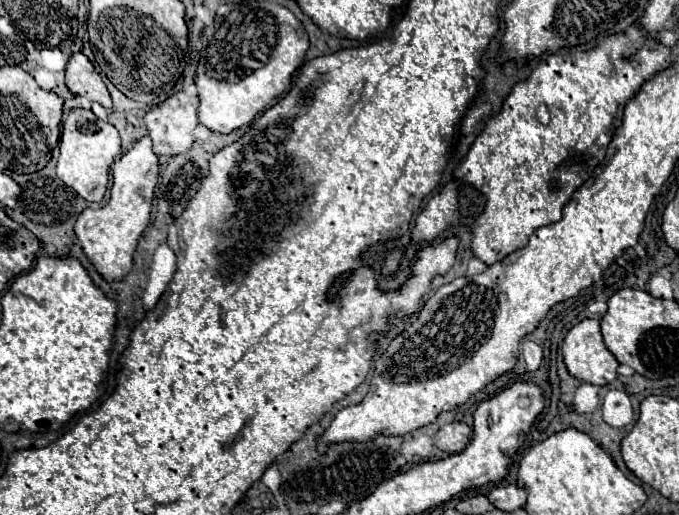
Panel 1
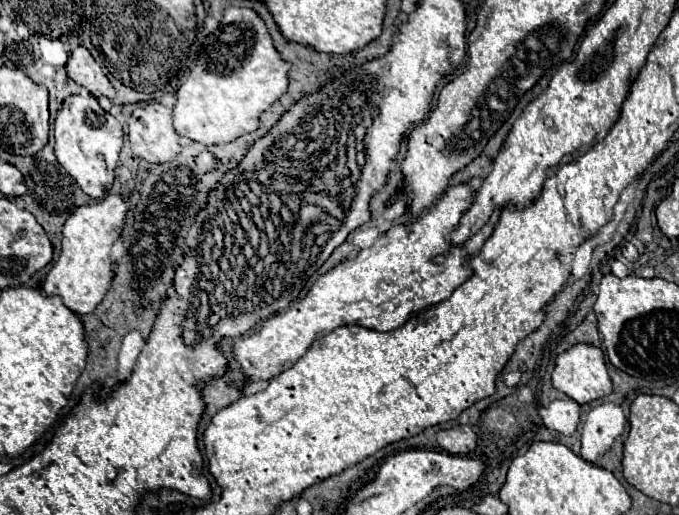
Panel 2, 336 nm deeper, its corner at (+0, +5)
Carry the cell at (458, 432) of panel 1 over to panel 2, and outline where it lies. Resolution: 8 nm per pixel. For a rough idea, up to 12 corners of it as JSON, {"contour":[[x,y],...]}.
{"contour":[[472,427],[438,431],[438,445],[452,455],[470,455],[478,445]]}

